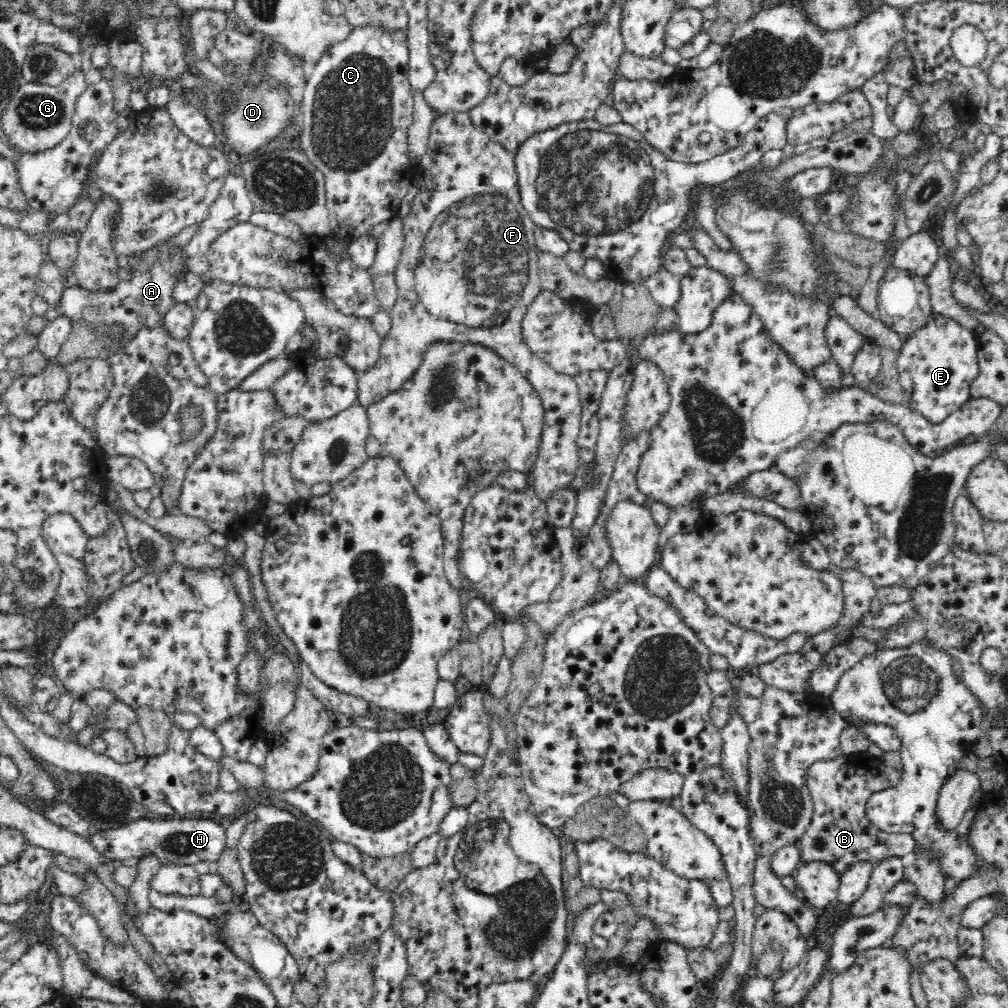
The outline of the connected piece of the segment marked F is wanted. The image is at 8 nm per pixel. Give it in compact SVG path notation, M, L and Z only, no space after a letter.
M436 113L434 126L432 126L432 130L430 130L428 150L426 150L426 155L419 160L418 166L415 169L422 191L415 197L410 212L408 212L406 216L401 217L404 227L404 250L402 256L400 256L400 264L398 264L398 268L396 268L396 272L394 272L396 284L398 285L398 298L390 314L390 332L388 332L386 339L382 339L378 363L372 369L367 370L366 373L358 373L359 394L357 402L367 407L373 402L378 402L380 399L385 398L390 393L400 390L406 382L410 381L410 378L414 377L417 370L423 366L426 352L432 346L438 345L439 343L474 344L493 351L495 354L498 354L499 357L504 358L504 360L516 367L522 376L533 385L533 388L538 392L538 395L542 399L542 404L545 407L546 417L544 431L542 433L542 444L540 452L538 452L538 458L534 462L536 465L536 472L534 472L536 480L534 480L534 486L538 495L547 501L558 488L563 488L563 491L565 489L569 490L570 479L573 477L573 470L577 465L576 437L578 432L580 432L582 405L579 399L579 389L573 378L559 374L556 370L552 370L552 368L544 363L538 356L535 356L525 344L521 331L522 319L525 317L529 306L534 302L536 296L540 294L542 288L539 283L539 268L537 265L539 251L535 243L535 232L538 226L535 225L534 221L528 216L524 205L521 203L518 173L516 172L516 158L515 151L509 151L505 146L491 139L489 134L482 132L474 126L469 113Z

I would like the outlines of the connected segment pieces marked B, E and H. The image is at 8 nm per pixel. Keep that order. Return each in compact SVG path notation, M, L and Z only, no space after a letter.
M867 751L861 753L844 754L836 760L814 762L807 772L807 783L812 800L814 801L814 814L812 823L808 826L806 833L798 841L799 850L804 863L824 862L834 869L838 877L850 866L858 862L880 863L889 857L900 857L909 860L915 854L917 841L912 834L887 834L874 829L868 821L865 811L867 800L874 794L888 788L898 786L902 780L902 770L884 765L881 757L875 757Z
M935 315L924 328L917 330L910 337L904 339L903 348L898 352L899 382L910 394L910 401L906 404L911 410L924 414L931 422L940 423L950 414L971 398L970 386L978 376L977 352L979 344L975 334L960 326L958 322L947 316Z
M142 816L114 830L99 830L91 835L90 842L102 855L120 864L126 860L143 861L148 857L158 860L160 865L193 865L196 862L216 863L227 847L227 835L222 824L205 817L164 818L150 820Z

